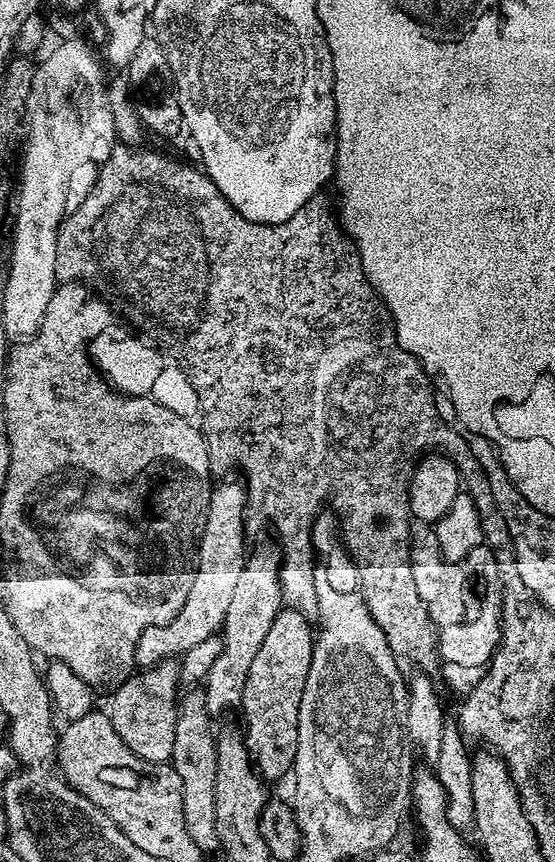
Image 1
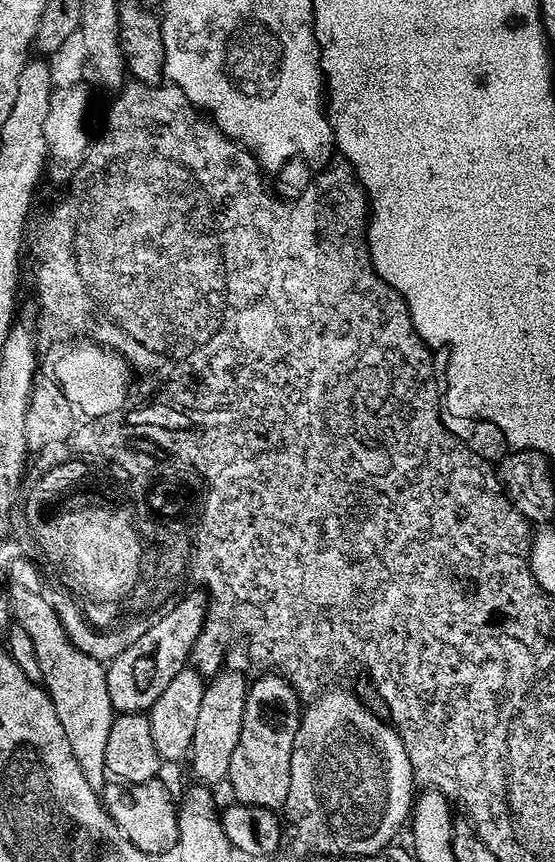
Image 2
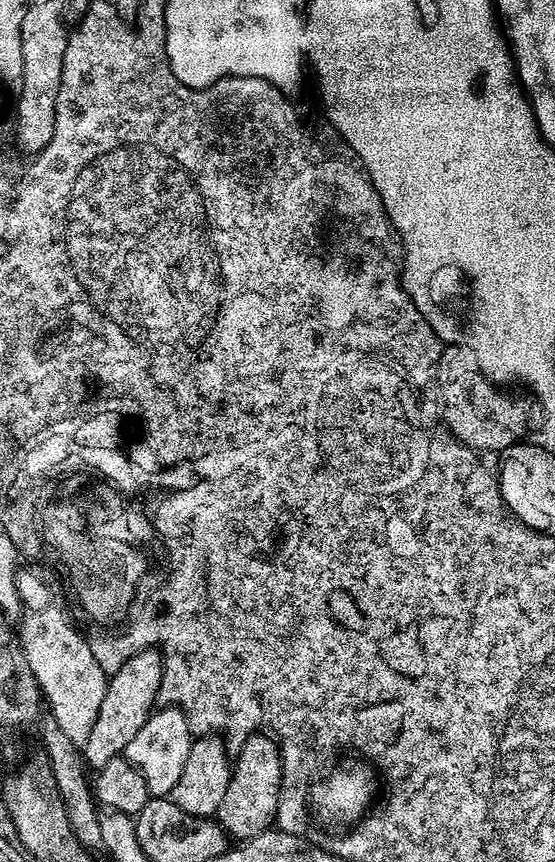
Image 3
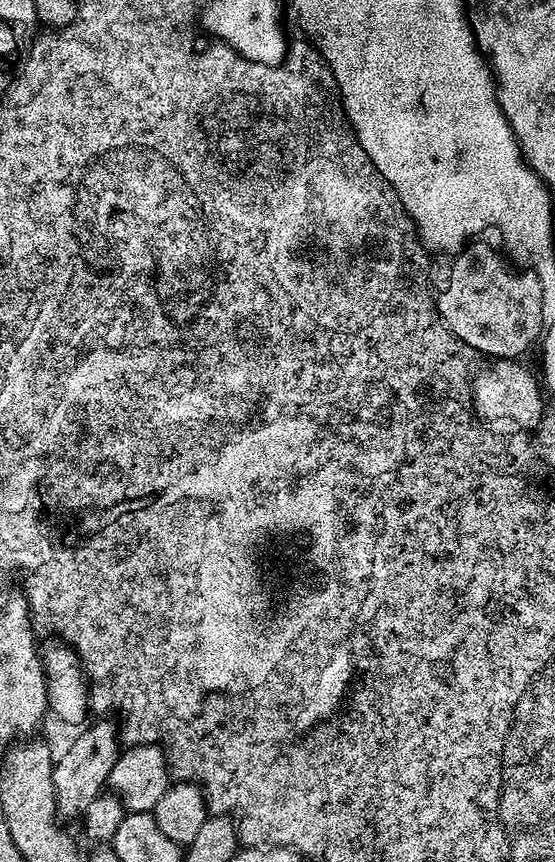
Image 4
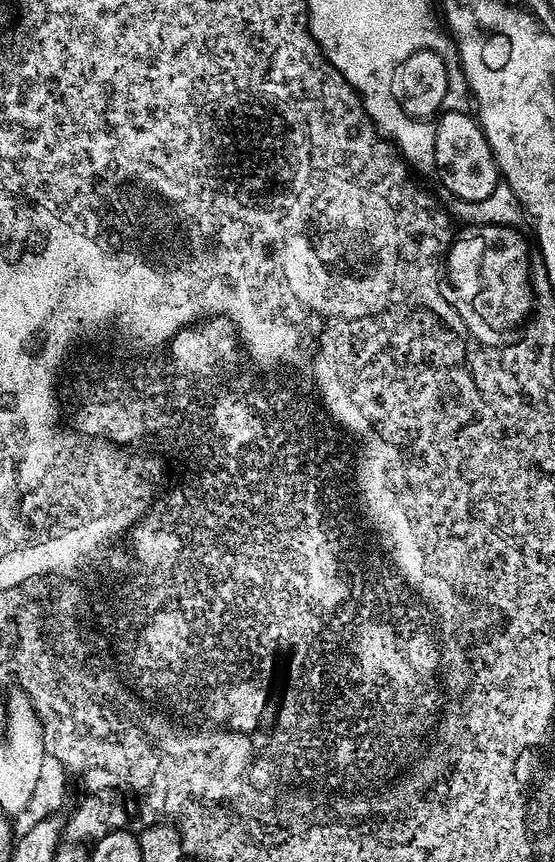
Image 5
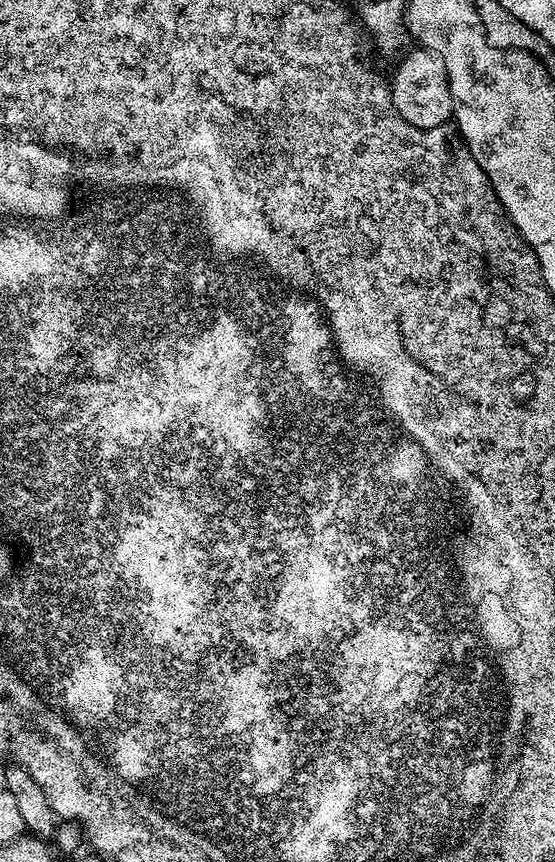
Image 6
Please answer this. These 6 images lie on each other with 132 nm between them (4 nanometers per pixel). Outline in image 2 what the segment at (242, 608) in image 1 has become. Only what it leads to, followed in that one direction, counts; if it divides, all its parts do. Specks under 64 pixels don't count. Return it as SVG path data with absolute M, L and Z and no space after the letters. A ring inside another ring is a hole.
M221 670L204 685L202 706L198 709L198 723L194 726L192 739L192 772L197 781L209 786L227 781L230 757L238 746L238 734L242 734L242 710L246 706L249 681L240 672Z

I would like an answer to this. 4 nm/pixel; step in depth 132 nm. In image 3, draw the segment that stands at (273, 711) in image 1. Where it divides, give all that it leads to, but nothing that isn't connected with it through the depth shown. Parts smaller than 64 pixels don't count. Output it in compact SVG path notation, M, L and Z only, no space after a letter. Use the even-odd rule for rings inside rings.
M268 734L248 736L239 752L235 753L230 786L226 786L226 795L215 814L215 819L229 837L237 836L235 839L243 842L273 827L281 782L282 758L279 743Z

